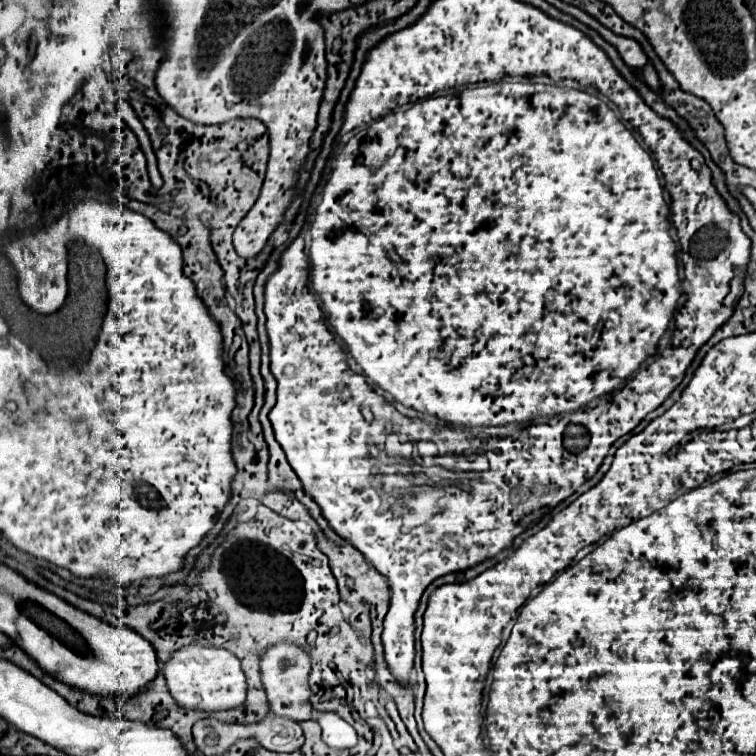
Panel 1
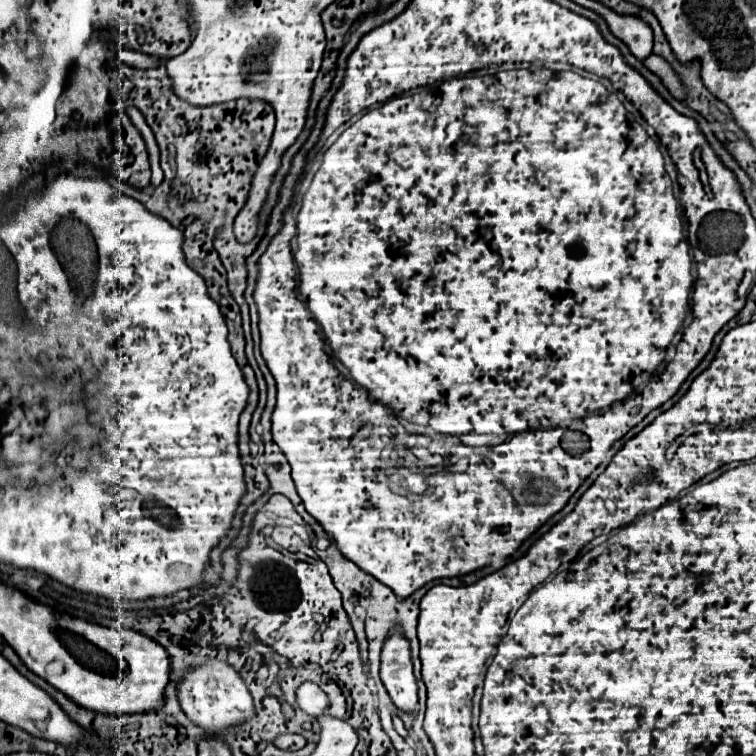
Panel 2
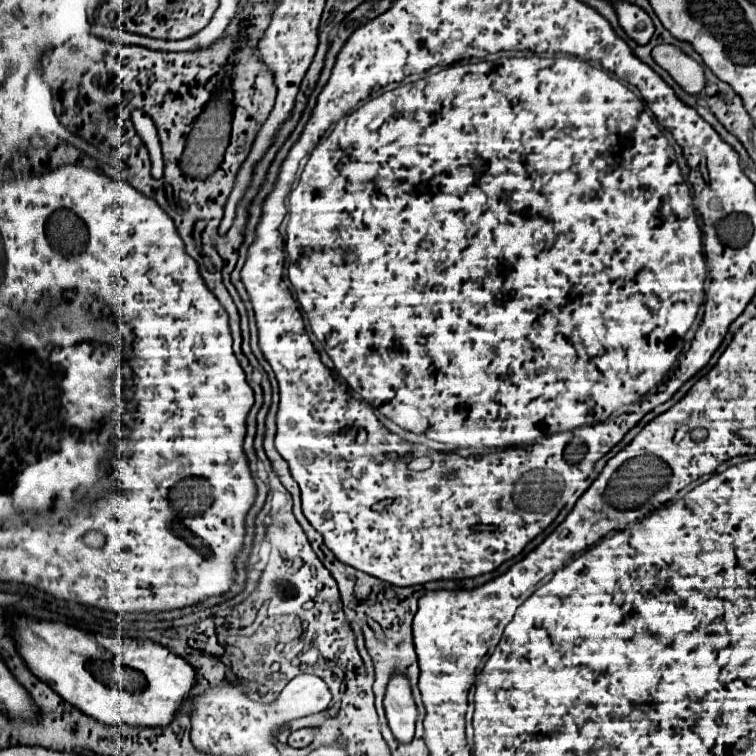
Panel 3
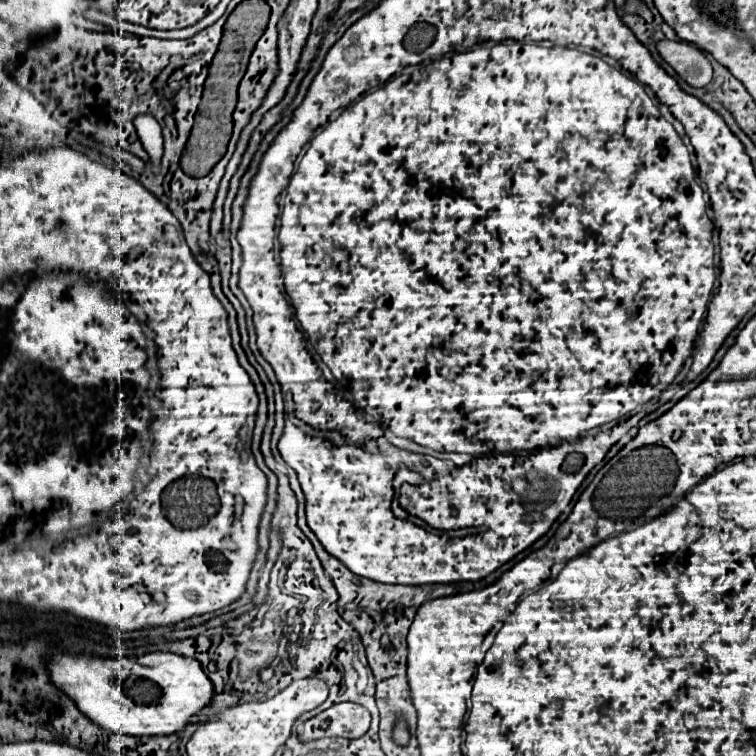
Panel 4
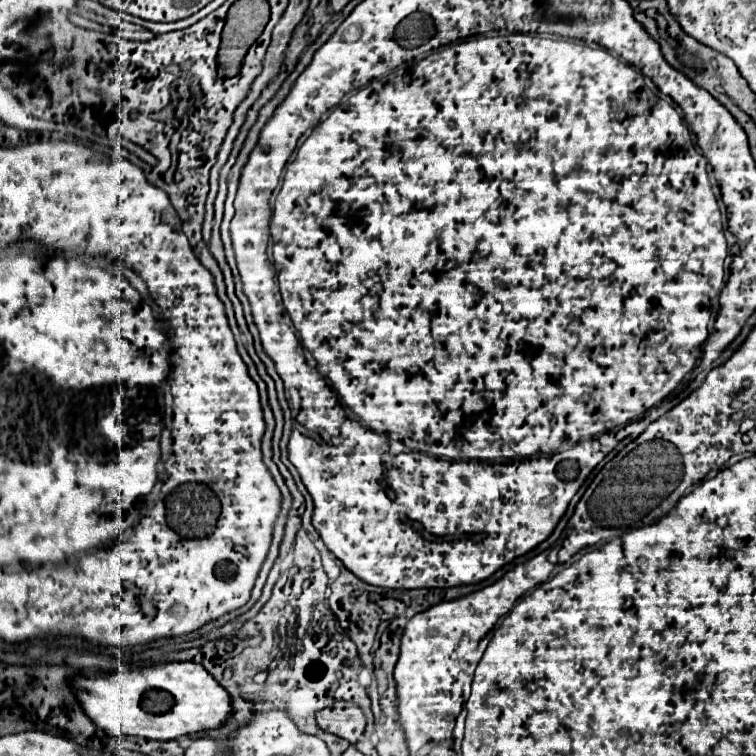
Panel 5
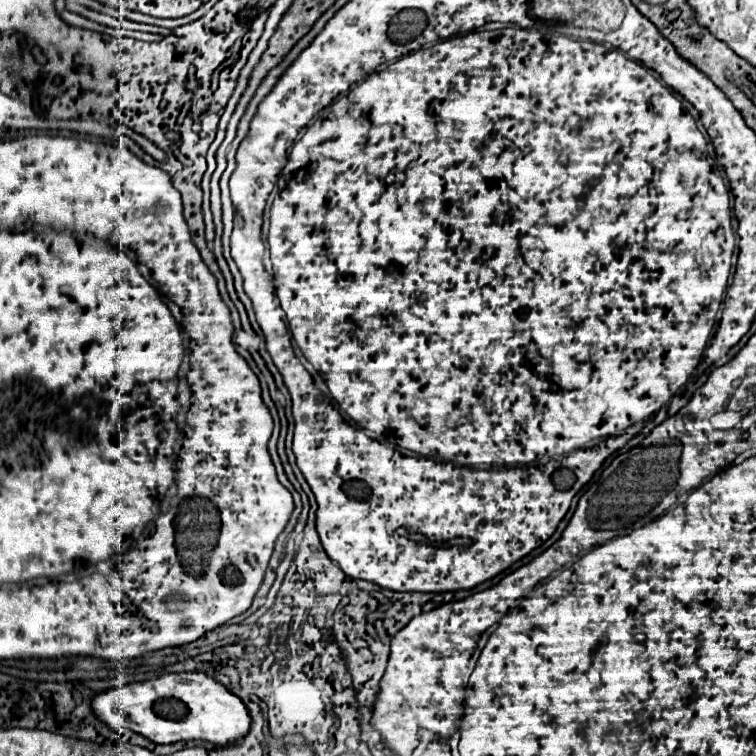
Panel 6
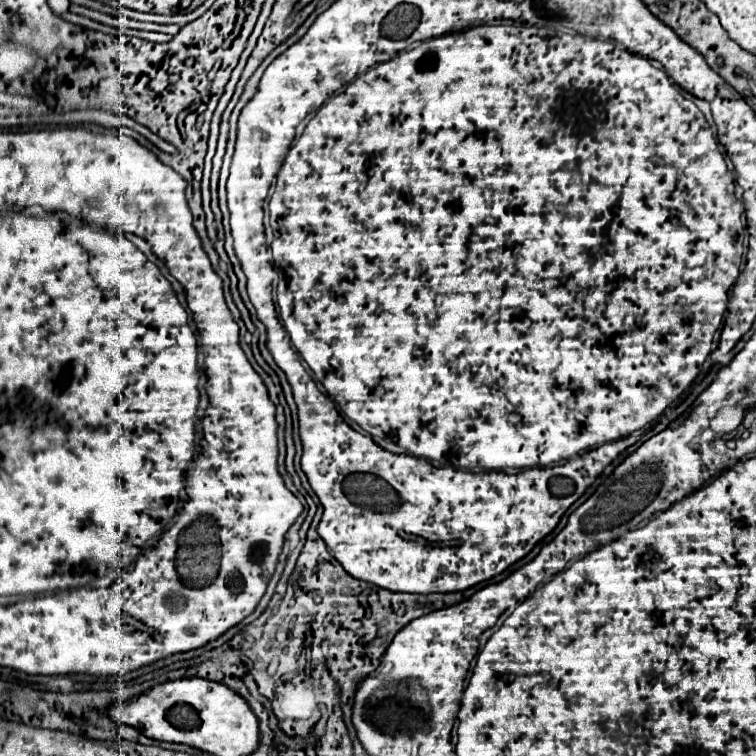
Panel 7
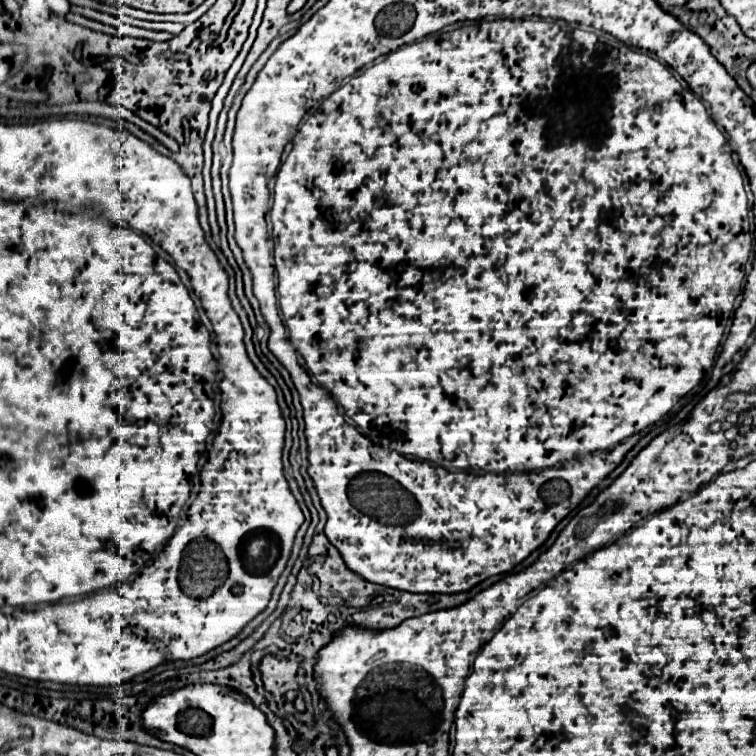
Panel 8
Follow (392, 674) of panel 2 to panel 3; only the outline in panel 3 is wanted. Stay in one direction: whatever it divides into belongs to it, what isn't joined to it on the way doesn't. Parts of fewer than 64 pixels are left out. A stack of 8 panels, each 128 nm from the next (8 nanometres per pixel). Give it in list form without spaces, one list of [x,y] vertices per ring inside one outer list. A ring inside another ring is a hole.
[[[394,676],[386,688],[384,698],[388,726],[394,738],[402,744],[410,744],[414,738],[414,722],[416,722],[416,704],[412,700],[410,684],[402,676]]]

